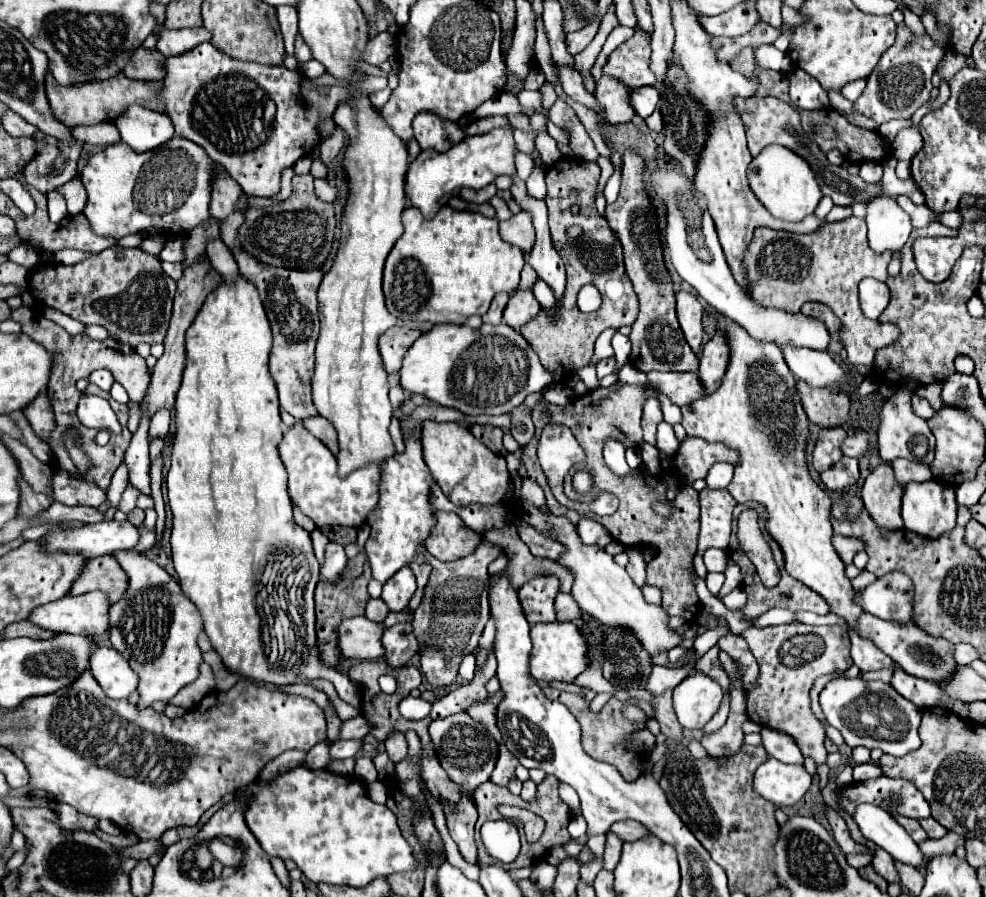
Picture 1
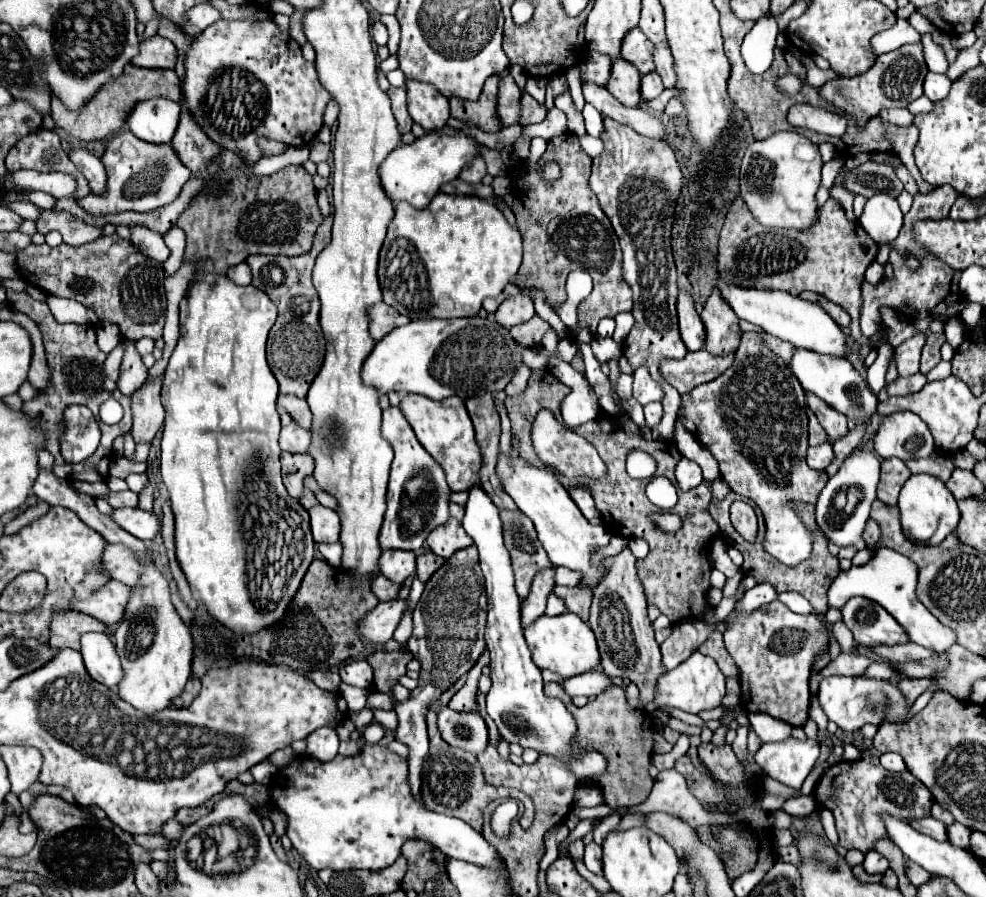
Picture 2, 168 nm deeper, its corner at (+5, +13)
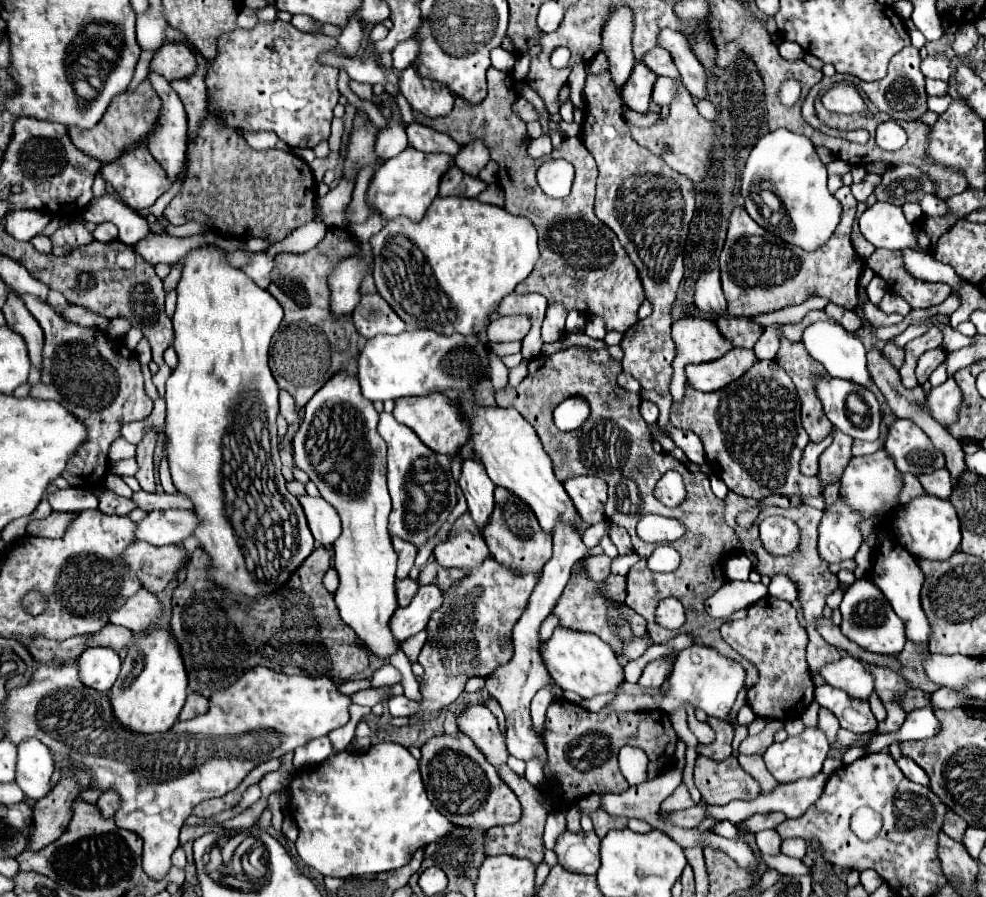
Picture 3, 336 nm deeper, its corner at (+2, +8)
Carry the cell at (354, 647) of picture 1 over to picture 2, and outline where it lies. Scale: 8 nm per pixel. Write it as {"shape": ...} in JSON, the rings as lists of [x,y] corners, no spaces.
{"shape":[[[391,600],[391,602],[379,602],[377,608],[373,608],[365,620],[359,624],[359,634],[375,644],[385,644],[391,640],[395,628],[399,626],[403,614],[407,612],[409,602],[407,600]]]}

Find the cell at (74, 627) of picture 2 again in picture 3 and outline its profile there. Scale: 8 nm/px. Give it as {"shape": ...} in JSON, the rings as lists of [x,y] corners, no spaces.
{"shape":[[[108,623],[106,627],[100,629],[100,633],[94,633],[94,635],[90,635],[90,637],[86,637],[86,639],[88,639],[86,647],[104,645],[104,647],[110,647],[110,649],[114,649],[114,651],[120,651],[122,647],[126,647],[126,645],[132,643],[132,637],[134,637],[134,633],[132,633],[130,629]]]}

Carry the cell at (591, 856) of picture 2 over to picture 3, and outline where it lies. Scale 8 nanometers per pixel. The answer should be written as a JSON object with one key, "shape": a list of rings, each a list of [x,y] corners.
{"shape":[[[566,830],[556,843],[558,863],[574,873],[596,875],[600,867],[600,839],[594,833],[574,833]]]}

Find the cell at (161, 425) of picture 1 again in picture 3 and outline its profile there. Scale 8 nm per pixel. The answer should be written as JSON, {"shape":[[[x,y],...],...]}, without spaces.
{"shape":[[[134,457],[122,459],[122,461],[116,461],[114,465],[110,465],[110,473],[112,473],[112,471],[114,471],[114,475],[120,475],[120,477],[124,477],[124,475],[136,475],[138,463],[136,463]]]}

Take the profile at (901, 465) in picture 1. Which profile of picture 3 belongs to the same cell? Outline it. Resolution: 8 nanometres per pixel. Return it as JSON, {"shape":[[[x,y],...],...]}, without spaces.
{"shape":[[[936,469],[934,473],[930,475],[920,475],[918,477],[924,491],[930,493],[930,495],[936,495],[940,499],[948,499],[950,497],[950,491],[952,491],[952,479],[950,479],[950,473],[948,469]]]}

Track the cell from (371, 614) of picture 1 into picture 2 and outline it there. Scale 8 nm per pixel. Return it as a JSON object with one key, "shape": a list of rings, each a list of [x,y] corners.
{"shape":[[[381,574],[373,580],[373,594],[375,594],[381,602],[387,602],[387,600],[397,598],[399,590],[401,590],[401,584],[393,584],[393,582],[385,580]]]}

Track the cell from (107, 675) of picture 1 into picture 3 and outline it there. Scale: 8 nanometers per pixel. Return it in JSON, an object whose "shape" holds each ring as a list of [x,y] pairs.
{"shape":[[[90,647],[78,657],[80,679],[86,687],[96,691],[108,691],[118,673],[120,673],[120,657],[116,651],[108,647]]]}

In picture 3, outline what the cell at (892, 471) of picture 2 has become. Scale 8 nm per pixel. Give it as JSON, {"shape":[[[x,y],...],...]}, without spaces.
{"shape":[[[902,473],[902,481],[904,481],[904,485],[902,485],[902,491],[898,495],[900,505],[906,505],[910,499],[914,499],[918,495],[924,495],[924,489],[922,489],[922,485],[920,485],[916,475],[904,475]]]}

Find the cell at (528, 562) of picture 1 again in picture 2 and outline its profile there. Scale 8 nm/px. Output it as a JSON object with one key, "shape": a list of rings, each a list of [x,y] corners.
{"shape":[[[563,566],[557,567],[555,571],[555,583],[556,585],[571,588],[577,587],[581,584],[581,574]]]}

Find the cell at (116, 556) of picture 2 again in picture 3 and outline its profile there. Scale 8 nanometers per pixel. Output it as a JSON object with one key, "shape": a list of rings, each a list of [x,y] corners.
{"shape":[[[134,541],[122,555],[130,571],[140,579],[142,587],[152,593],[160,593],[176,575],[186,559],[184,547],[166,545],[154,547],[144,541]]]}

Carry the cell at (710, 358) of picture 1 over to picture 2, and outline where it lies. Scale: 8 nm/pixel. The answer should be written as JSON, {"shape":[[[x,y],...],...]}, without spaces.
{"shape":[[[713,288],[707,296],[701,310],[701,320],[707,330],[705,350],[717,356],[737,350],[743,334],[739,328],[739,318],[731,310],[731,306],[727,306],[725,298],[717,288]]]}

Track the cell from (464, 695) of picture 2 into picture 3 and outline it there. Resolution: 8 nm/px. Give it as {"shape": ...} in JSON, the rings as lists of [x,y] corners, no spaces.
{"shape":[[[470,703],[464,707],[464,711],[456,717],[458,729],[466,733],[476,747],[488,757],[488,761],[498,767],[506,763],[508,751],[506,751],[506,739],[504,733],[498,727],[496,717],[480,703]]]}

